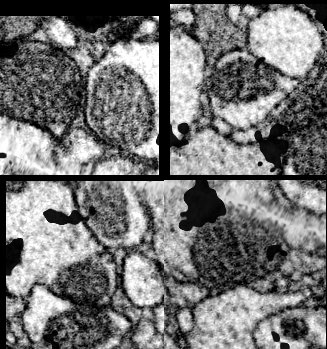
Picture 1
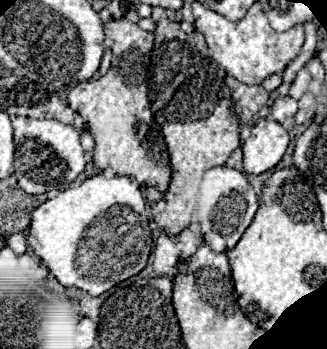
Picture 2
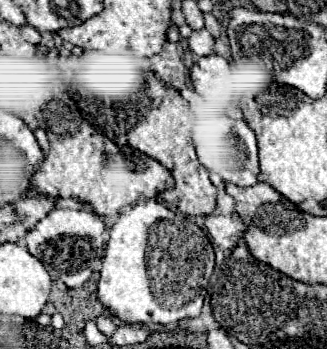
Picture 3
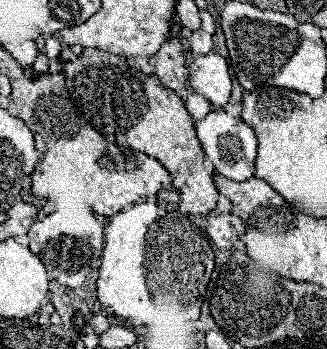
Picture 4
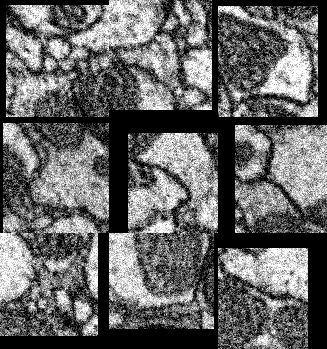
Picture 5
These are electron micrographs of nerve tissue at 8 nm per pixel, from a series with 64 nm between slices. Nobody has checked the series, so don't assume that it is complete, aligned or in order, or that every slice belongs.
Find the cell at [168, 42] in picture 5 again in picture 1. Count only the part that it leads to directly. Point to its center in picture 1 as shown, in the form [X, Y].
[187, 293]

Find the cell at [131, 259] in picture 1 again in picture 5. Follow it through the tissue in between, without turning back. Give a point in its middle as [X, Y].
[201, 69]

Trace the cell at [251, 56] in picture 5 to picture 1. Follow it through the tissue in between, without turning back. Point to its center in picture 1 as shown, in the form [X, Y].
[62, 329]

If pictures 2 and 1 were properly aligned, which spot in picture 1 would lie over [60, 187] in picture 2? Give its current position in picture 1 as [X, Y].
[209, 83]

